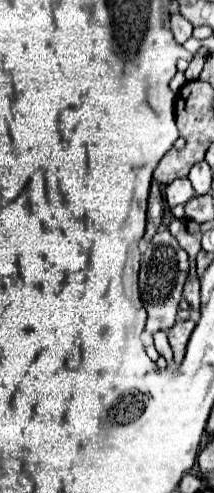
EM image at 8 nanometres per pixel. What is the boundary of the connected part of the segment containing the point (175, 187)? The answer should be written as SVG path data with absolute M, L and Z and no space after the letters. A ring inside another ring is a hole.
M179 178L179 180L173 180L167 188L165 188L165 198L167 198L167 204L173 208L177 204L185 204L187 200L191 200L195 196L193 192L193 186L189 182L189 178Z

